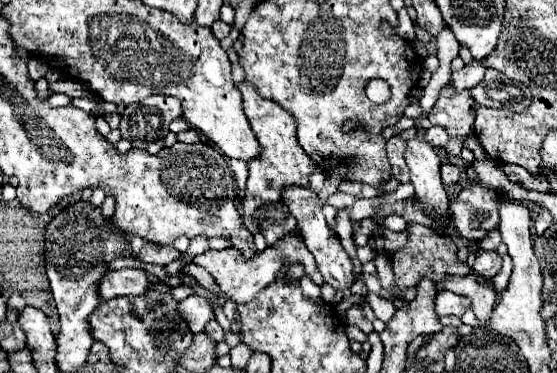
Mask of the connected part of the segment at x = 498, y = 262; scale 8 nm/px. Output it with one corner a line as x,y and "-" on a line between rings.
478,250
478,256
476,256
476,262
472,266
474,272
478,272
480,276
486,276
486,278
492,278
500,272
502,268
502,256
494,250

